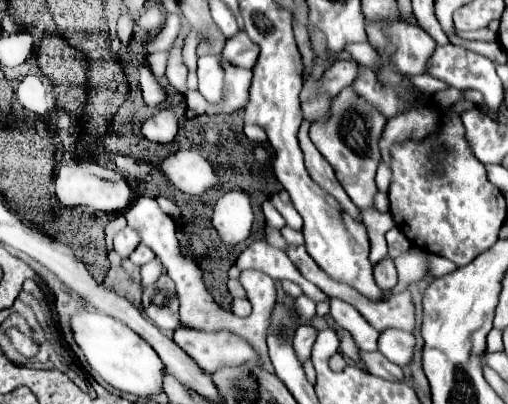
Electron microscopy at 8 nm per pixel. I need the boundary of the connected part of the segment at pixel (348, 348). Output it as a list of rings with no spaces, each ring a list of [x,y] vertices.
[[[346,333],[346,337],[342,337],[342,341],[340,341],[340,349],[342,349],[342,353],[344,353],[344,355],[348,355],[352,361],[356,361],[356,365],[358,365],[358,367],[366,369],[366,367],[358,361],[358,347],[354,345],[354,341],[352,341],[350,333]]]

